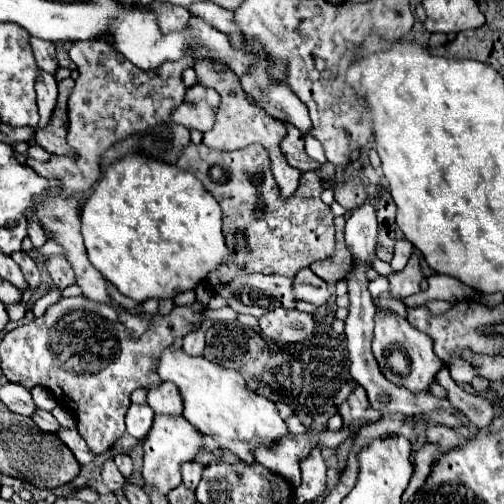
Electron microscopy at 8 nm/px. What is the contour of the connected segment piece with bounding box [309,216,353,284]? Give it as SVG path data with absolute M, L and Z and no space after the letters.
M343 216L335 217L335 230L337 230L337 246L335 246L335 254L323 262L315 262L309 268L323 278L329 284L335 284L339 280L343 280L351 268L353 268L353 258L351 252L347 250L344 242L344 229L346 220Z

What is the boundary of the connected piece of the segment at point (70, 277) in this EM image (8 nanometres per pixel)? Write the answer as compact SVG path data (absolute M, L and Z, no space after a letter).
M51 256L47 260L47 270L49 270L49 274L51 274L51 278L59 290L65 290L67 286L75 284L73 268L63 256Z

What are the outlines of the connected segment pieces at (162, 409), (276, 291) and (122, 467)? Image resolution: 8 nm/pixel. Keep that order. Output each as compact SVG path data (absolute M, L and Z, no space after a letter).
M163 382L159 388L147 390L147 404L155 410L155 414L183 414L183 398L179 396L179 388L173 382Z
M251 274L235 278L231 284L217 290L219 296L229 300L229 306L241 314L251 314L261 318L273 308L295 308L293 280L283 276Z
M123 454L115 456L115 464L117 464L119 472L121 472L125 478L129 478L129 476L133 474L133 462L131 462L129 456L123 456Z

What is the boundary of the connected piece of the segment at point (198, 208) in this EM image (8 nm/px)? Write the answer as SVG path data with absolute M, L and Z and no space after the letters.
M127 156L115 164L111 164L103 176L103 180L97 184L95 192L91 194L91 198L87 200L87 204L83 206L81 212L81 234L83 234L83 242L87 248L87 256L91 260L91 264L127 298L135 300L135 302L145 302L149 298L157 298L157 300L167 300L167 298L175 298L177 294L185 292L185 290L195 290L195 286L199 282L203 282L207 278L209 272L213 272L215 268L219 268L221 264L231 260L229 250L225 248L225 238L221 232L221 208L215 202L215 198L203 188L203 184L199 182L199 178L191 176L191 172L183 172L177 166L171 164L159 164L157 160L147 160L145 156Z

